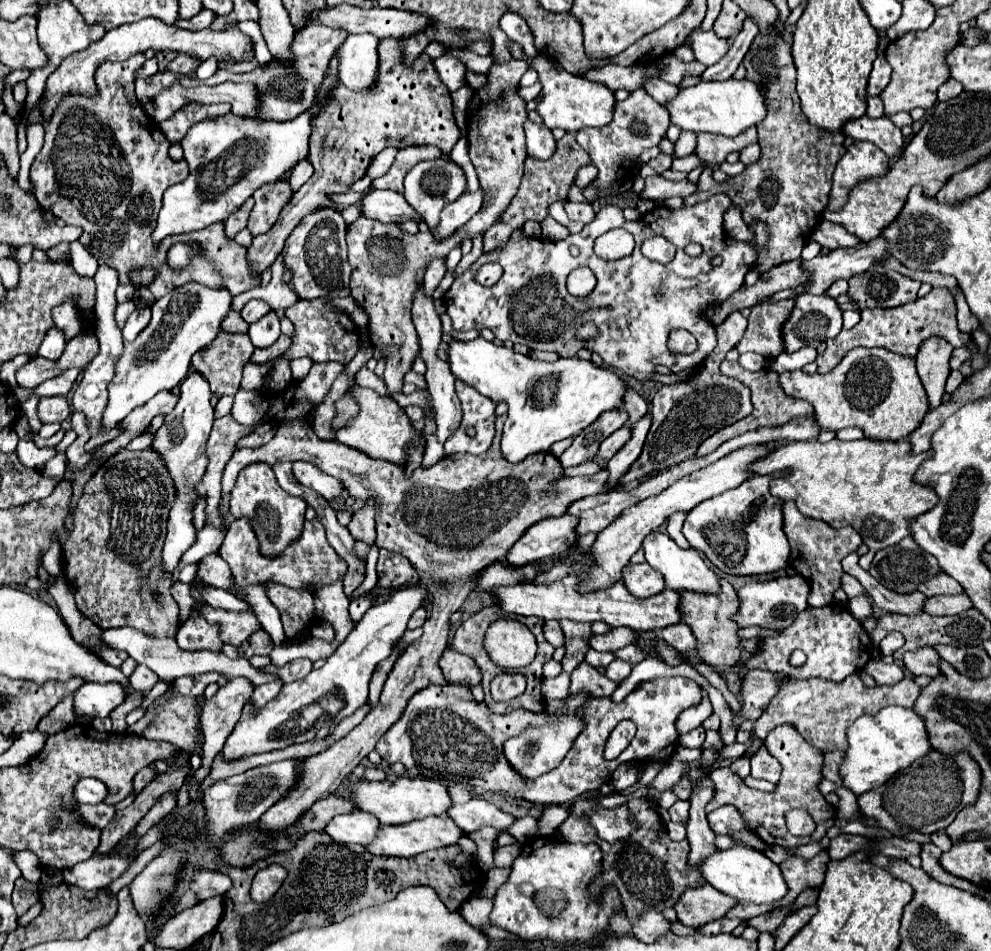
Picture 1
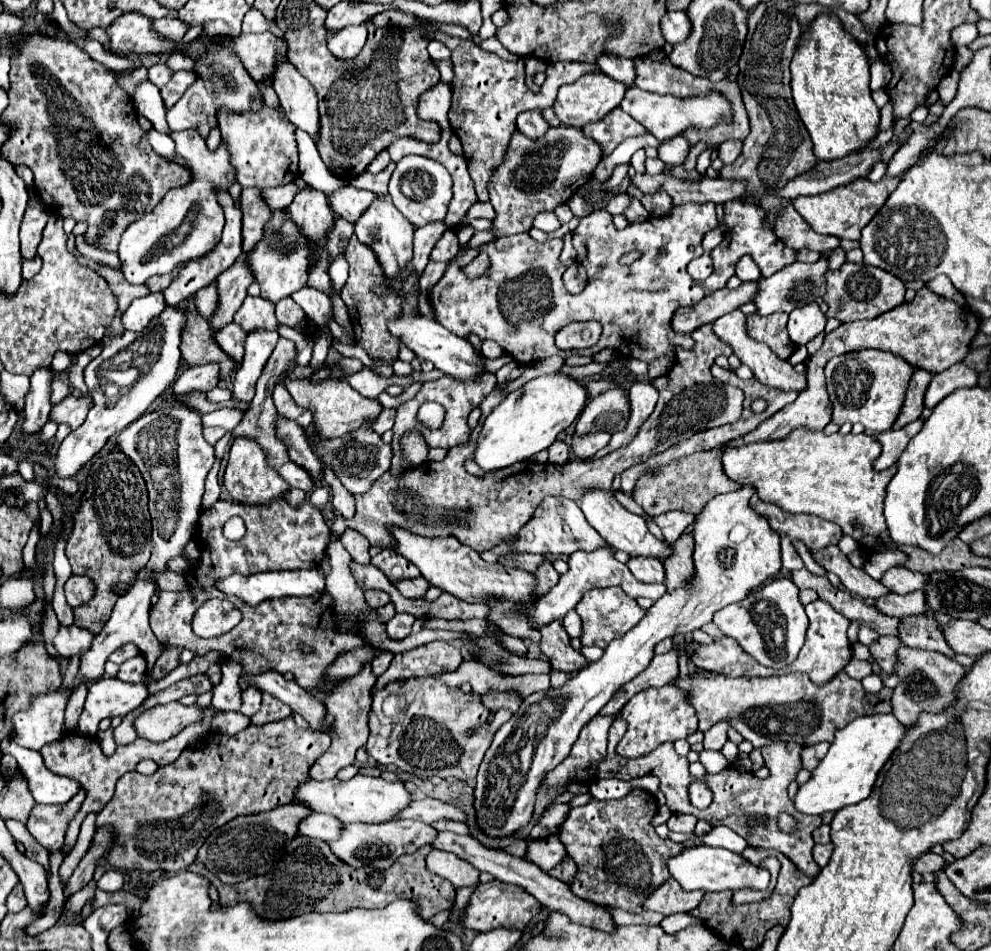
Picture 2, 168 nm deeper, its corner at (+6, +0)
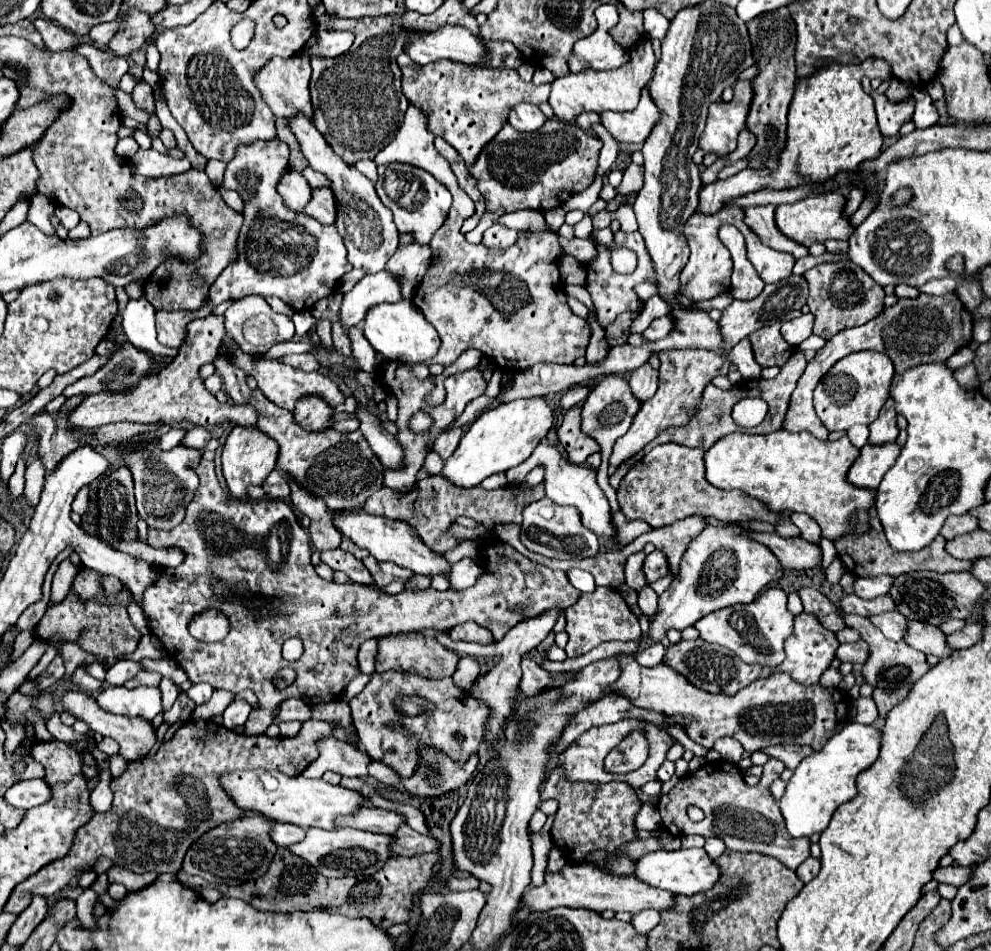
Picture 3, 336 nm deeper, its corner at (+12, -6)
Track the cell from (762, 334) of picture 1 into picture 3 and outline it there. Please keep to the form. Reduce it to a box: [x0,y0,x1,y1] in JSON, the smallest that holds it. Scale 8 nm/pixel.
[750,324,792,368]

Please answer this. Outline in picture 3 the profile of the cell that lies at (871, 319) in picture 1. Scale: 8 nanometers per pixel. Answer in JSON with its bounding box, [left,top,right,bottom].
[782,292,972,440]

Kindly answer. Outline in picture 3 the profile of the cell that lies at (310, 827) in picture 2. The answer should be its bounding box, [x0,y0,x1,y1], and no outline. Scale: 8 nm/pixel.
[272,824,306,846]

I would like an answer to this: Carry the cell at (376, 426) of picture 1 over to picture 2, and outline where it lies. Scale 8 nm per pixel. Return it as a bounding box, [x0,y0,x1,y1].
[284,378,382,438]

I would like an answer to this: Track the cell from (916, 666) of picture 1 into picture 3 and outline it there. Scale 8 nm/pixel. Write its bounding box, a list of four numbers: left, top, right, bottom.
[836,640,870,664]

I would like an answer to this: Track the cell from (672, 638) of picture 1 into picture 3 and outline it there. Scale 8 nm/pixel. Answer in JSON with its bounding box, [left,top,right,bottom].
[636,644,666,666]

